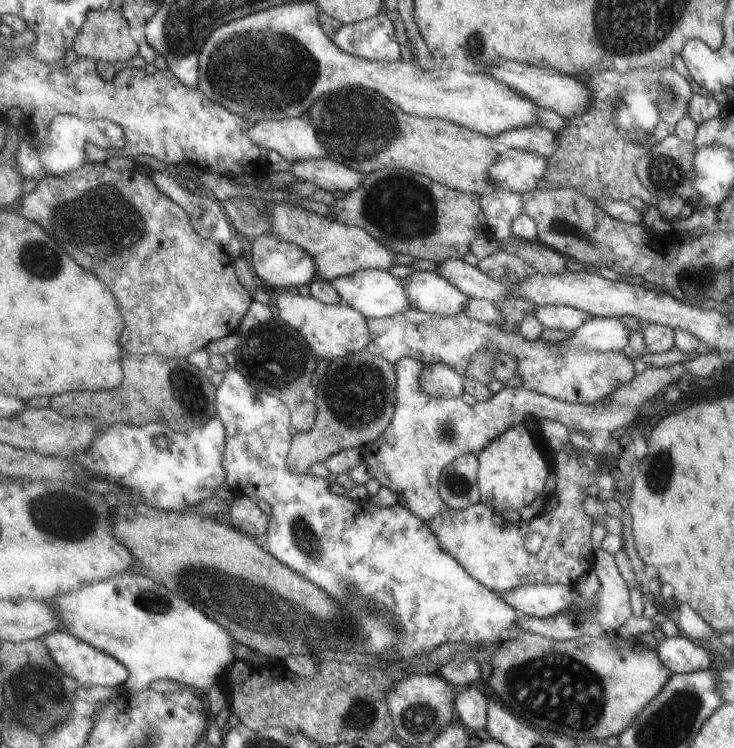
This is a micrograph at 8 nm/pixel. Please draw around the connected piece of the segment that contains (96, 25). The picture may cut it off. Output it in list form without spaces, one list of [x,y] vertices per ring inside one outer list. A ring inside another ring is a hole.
[[[99,10],[91,12],[83,30],[75,38],[71,48],[73,56],[107,60],[115,66],[115,62],[129,64],[129,60],[139,54],[139,46],[131,36],[131,22],[123,12],[117,10]]]

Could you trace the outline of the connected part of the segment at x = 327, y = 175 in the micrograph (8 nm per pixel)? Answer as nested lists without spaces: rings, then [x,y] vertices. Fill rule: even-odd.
[[[321,158],[321,160],[299,160],[299,162],[289,162],[291,168],[289,172],[303,182],[315,182],[323,190],[335,192],[341,190],[343,194],[349,194],[353,190],[359,190],[365,174],[357,172],[333,158]]]

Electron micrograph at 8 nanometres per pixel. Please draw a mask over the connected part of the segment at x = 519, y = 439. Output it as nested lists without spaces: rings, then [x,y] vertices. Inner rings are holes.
[[[521,424],[499,436],[491,446],[479,454],[479,488],[483,494],[481,504],[489,504],[495,512],[499,510],[523,510],[537,498],[543,498],[543,492],[549,482],[549,466],[529,434]]]

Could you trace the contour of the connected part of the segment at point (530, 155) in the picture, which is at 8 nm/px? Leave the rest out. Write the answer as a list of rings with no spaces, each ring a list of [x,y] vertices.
[[[503,150],[499,162],[491,168],[491,180],[499,190],[533,192],[549,172],[549,158],[529,150]]]

